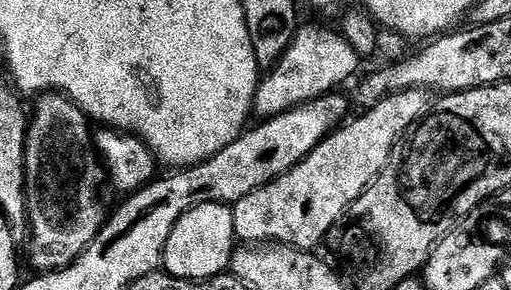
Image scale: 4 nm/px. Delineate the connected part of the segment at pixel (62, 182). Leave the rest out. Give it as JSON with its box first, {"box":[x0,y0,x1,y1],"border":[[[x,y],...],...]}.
{"box":[25,92,107,272],"border":[[[46,92],[34,102],[37,103],[31,106],[29,131],[25,134],[25,191],[29,217],[27,262],[37,269],[34,271],[48,272],[70,266],[105,227],[107,209],[101,199],[101,189],[106,189],[107,171],[97,152],[94,131],[89,131],[91,119],[84,110],[56,92]]]}

